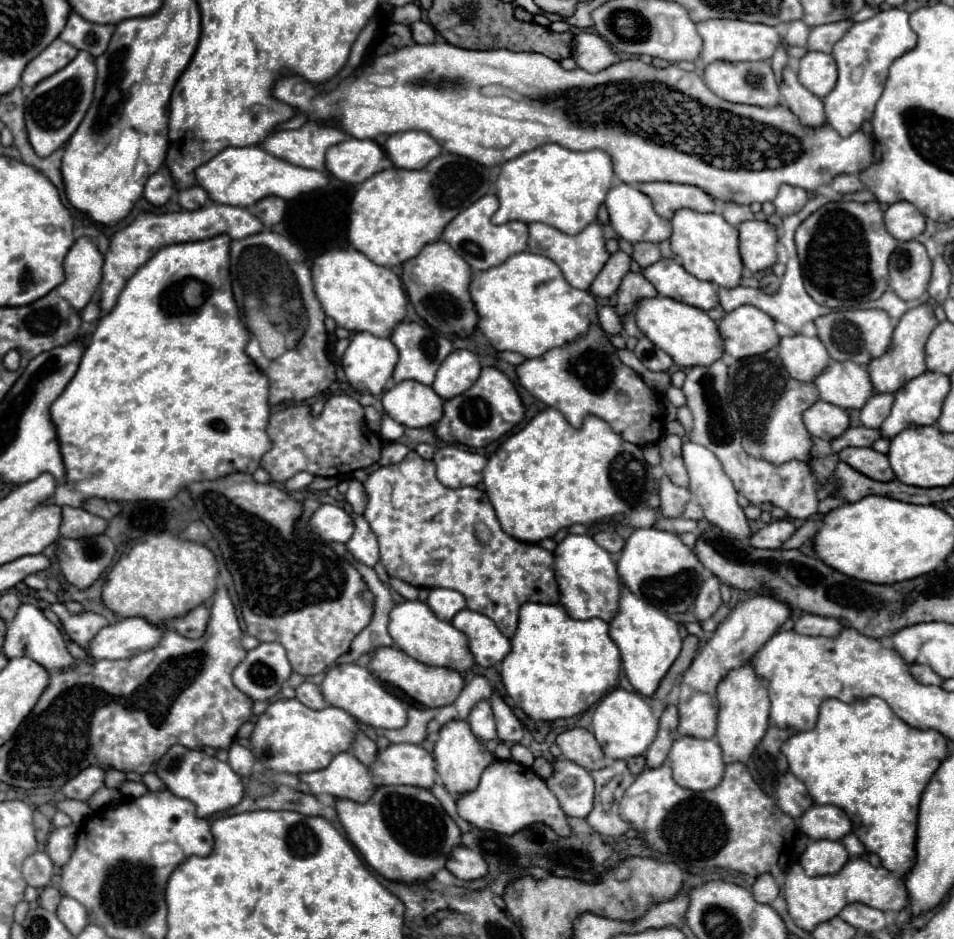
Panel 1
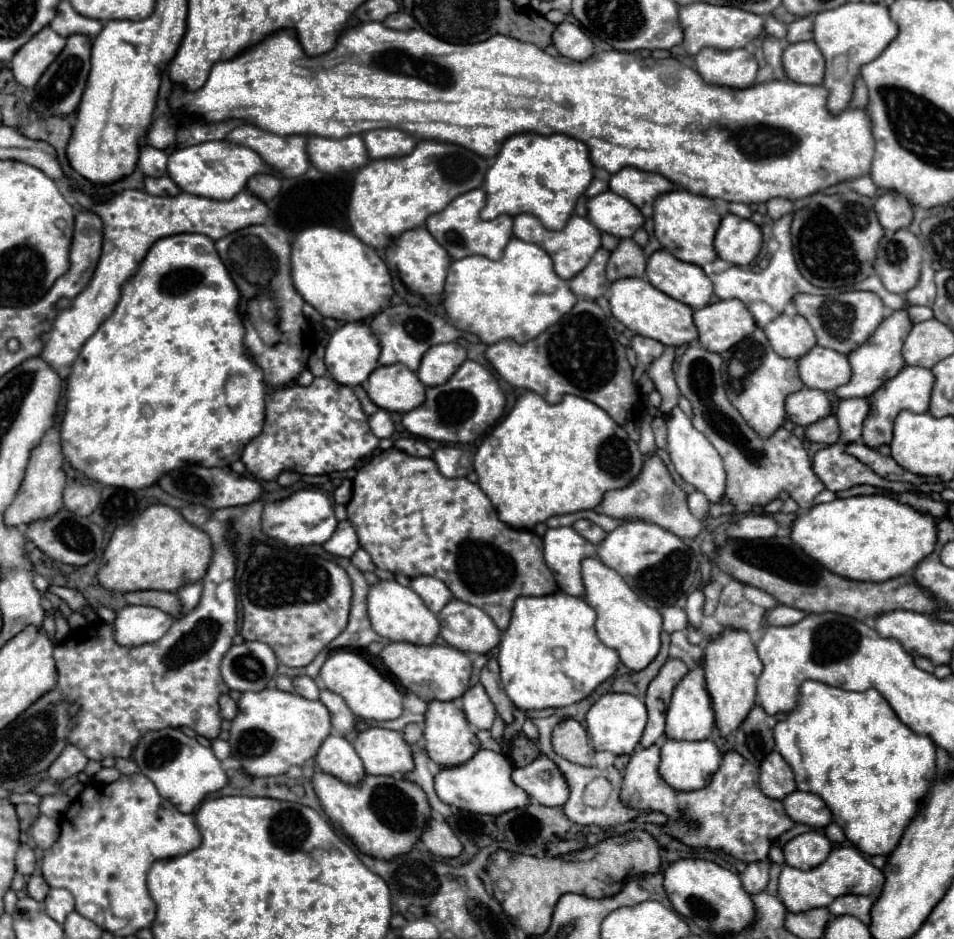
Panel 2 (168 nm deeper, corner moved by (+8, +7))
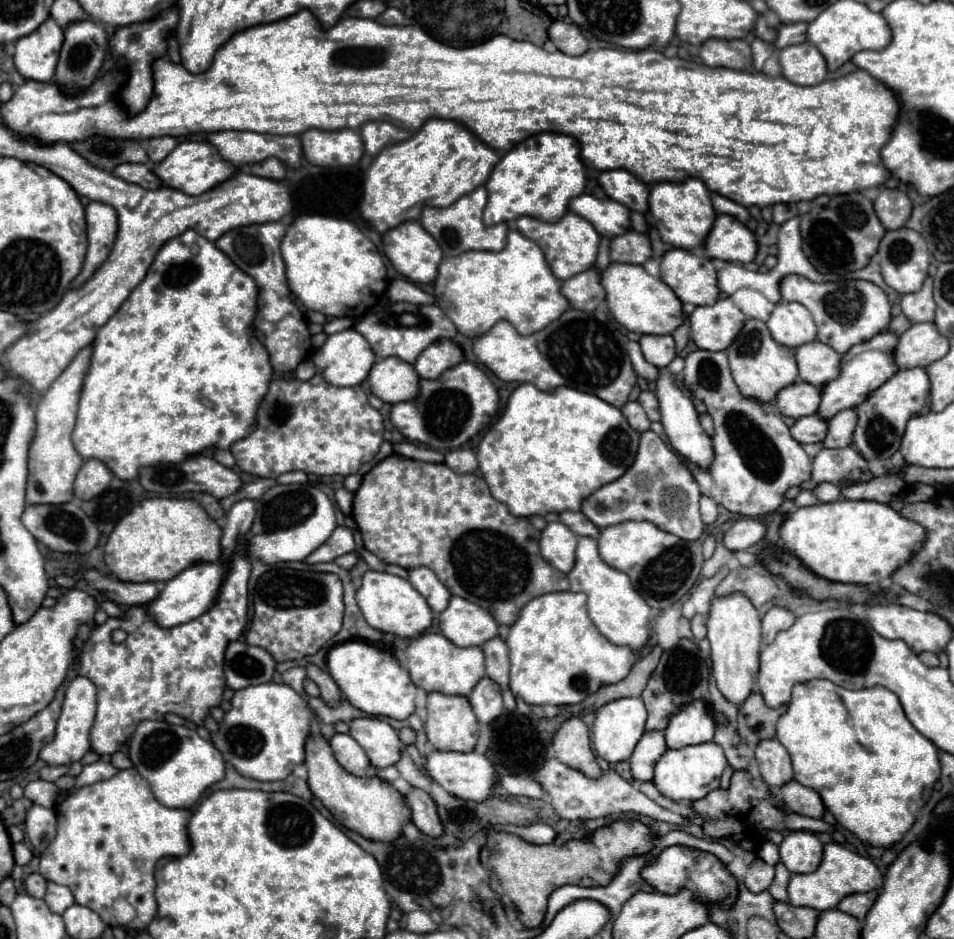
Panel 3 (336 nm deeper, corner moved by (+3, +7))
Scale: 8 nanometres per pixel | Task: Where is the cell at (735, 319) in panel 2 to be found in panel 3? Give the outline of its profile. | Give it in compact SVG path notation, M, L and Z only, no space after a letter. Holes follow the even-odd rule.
M719 299L715 305L695 307L689 317L693 341L699 349L725 351L743 329L747 317L733 299Z

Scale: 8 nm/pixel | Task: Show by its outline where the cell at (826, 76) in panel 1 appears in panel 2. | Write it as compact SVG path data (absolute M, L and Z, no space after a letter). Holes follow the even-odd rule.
M814 41L792 43L782 55L784 73L794 83L820 85L824 79L824 57Z

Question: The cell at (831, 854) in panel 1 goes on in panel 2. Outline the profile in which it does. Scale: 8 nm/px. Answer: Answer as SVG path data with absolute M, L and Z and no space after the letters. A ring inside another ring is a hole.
M808 831L790 839L782 849L786 865L792 865L794 869L814 869L820 865L820 861L824 861L824 857L828 857L830 851L832 843L828 837L816 831Z

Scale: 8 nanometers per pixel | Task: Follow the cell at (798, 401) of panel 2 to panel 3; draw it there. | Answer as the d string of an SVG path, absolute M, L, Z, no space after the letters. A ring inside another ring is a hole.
M805 381L793 383L779 391L777 395L777 407L785 417L801 419L815 415L821 403L821 389L815 385L809 385Z

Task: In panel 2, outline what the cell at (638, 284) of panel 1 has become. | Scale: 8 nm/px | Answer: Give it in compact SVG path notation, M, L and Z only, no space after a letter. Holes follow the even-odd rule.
M620 239L618 247L610 251L610 259L606 265L608 281L616 281L622 277L644 277L646 273L646 255L644 249L634 243L634 239Z

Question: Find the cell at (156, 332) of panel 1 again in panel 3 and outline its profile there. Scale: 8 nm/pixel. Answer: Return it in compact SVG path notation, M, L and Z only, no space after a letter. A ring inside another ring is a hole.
M191 229L185 231L183 235L167 241L155 255L155 261L151 263L151 273L145 275L145 279L129 295L129 299L95 335L91 367L83 381L81 401L79 401L79 411L77 411L77 425L73 429L73 445L75 445L77 453L83 459L101 459L115 477L119 477L123 481L133 481L133 479L139 479L141 467L159 465L159 463L179 463L187 455L199 455L203 451L205 451L205 455L215 455L217 449L229 449L233 445L233 441L247 437L255 429L257 409L273 379L269 355L267 355L265 347L253 335L255 311L257 311L255 281L251 277L245 277L245 273L241 273L241 269L237 269L233 265L233 261L229 261L229 257L225 257L225 253L221 253L215 247L215 243L197 235Z

